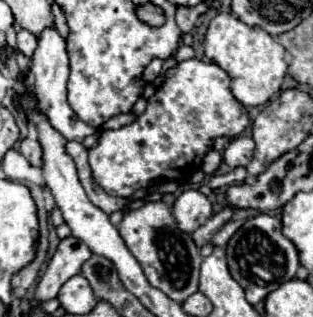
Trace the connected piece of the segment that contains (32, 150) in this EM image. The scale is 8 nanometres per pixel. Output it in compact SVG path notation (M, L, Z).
M23 138L19 144L19 152L33 164L33 166L41 166L41 146L35 138Z

